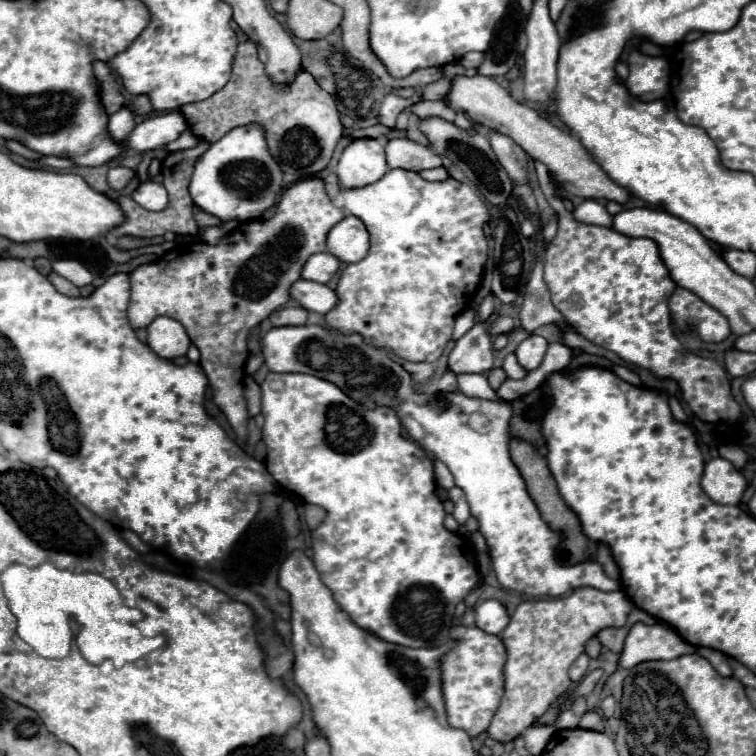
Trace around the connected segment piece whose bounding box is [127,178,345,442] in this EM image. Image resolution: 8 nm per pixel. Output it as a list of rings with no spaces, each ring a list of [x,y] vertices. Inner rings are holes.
[[[307,178],[291,184],[283,198],[275,206],[275,214],[269,220],[249,220],[241,222],[233,232],[223,236],[215,246],[207,242],[183,244],[167,252],[159,262],[143,264],[129,274],[131,280],[131,300],[127,308],[127,318],[133,328],[147,328],[157,316],[169,316],[181,322],[193,344],[201,352],[201,368],[209,378],[213,390],[213,402],[225,412],[229,424],[233,426],[237,440],[247,440],[247,402],[243,398],[243,376],[247,360],[247,336],[253,326],[259,326],[273,310],[291,300],[289,290],[301,278],[301,270],[311,254],[327,250],[329,230],[345,218],[345,210],[333,206],[325,192],[325,182],[319,178]]]

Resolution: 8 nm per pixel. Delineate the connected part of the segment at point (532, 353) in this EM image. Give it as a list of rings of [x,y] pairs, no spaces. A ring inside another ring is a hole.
[[[531,334],[529,338],[525,338],[521,344],[519,344],[519,348],[517,348],[517,358],[519,358],[519,364],[521,366],[525,366],[527,370],[535,370],[539,364],[541,364],[541,360],[543,360],[543,356],[545,356],[545,352],[547,352],[547,340],[543,338],[543,336],[537,336],[537,334]]]

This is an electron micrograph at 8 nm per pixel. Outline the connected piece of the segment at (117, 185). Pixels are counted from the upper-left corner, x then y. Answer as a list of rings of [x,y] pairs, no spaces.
[[[113,166],[113,168],[109,168],[109,172],[107,172],[107,184],[109,184],[111,190],[119,192],[119,190],[123,190],[123,188],[129,184],[129,180],[131,180],[133,176],[135,176],[135,172],[133,172],[131,168]]]

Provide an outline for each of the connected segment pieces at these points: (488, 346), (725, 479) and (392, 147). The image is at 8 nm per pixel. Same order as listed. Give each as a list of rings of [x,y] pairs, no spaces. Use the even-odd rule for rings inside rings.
[[[497,314],[489,316],[485,322],[477,322],[463,338],[457,340],[453,352],[449,354],[449,370],[455,374],[463,372],[487,372],[493,368],[493,342],[487,328]]]
[[[713,458],[705,466],[701,486],[713,502],[735,506],[735,504],[739,504],[739,500],[747,488],[747,480],[729,460]]]
[[[395,138],[387,142],[387,164],[391,168],[405,168],[405,170],[425,170],[441,166],[441,158],[423,144],[417,144],[409,138]]]

